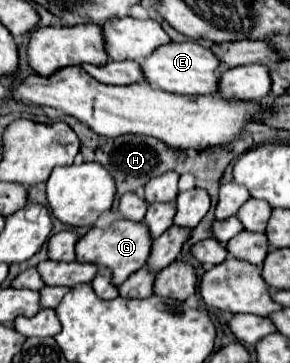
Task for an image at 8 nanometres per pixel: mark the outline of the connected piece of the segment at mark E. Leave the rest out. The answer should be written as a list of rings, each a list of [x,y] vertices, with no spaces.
[[[170,42],[166,46],[160,46],[154,50],[150,56],[146,56],[140,64],[142,70],[142,82],[150,84],[152,88],[160,88],[164,92],[172,94],[186,94],[186,96],[196,96],[196,94],[214,94],[218,90],[218,68],[220,62],[216,54],[208,48],[204,48],[198,42]]]

